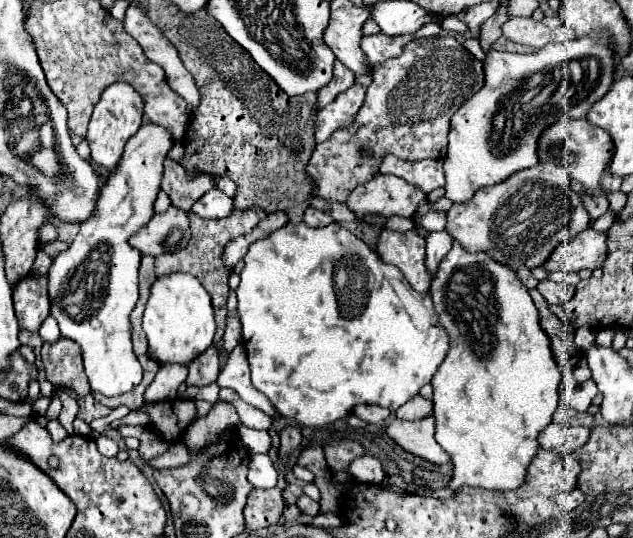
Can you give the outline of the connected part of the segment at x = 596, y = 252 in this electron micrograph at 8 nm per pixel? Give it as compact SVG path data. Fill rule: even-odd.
M586 228L568 243L560 243L552 256L542 264L548 272L563 270L578 272L582 268L596 270L602 266L606 254L606 234Z

